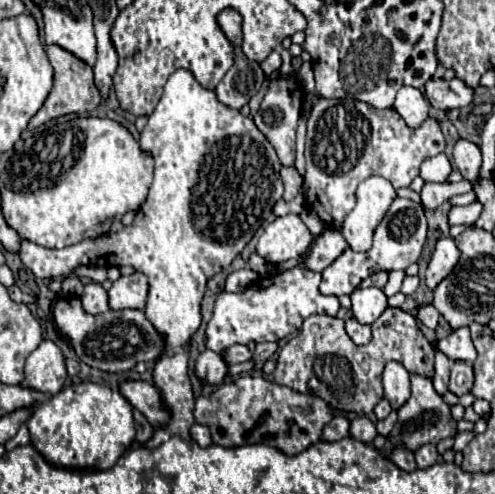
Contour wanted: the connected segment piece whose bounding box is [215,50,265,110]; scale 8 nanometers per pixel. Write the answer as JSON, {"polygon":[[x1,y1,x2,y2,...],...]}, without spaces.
{"polygon":[[237,50,235,52,235,64,229,68,229,72,223,76,223,80,217,84,215,94,217,100,223,102,229,108,243,108,251,96,255,96,261,88,265,74,257,62,247,60,247,56]]}

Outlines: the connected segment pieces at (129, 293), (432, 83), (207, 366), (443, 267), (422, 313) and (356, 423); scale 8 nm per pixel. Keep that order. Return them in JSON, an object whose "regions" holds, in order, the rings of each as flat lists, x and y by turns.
{"regions":[[[133,272,131,276,121,276,113,282,109,290,109,308,125,310,125,308,143,308,147,300,147,276,141,272]],[[431,78,425,84,425,96,433,108,447,112,453,108,469,106,473,102,475,90,469,88,461,78]],[[205,350,195,364,195,372,201,380,207,380,211,384,221,384,229,372,229,364,221,360,221,352]],[[443,238,443,240,437,240,435,244,435,252,431,256,431,262,429,262,429,268,427,268,427,276,425,276,425,284,429,290,435,290,437,284,449,276,449,272,457,266,461,258,461,252,455,244,453,238]],[[429,304,429,306,423,306,419,308,419,320,427,326,427,328,435,328,437,322,439,322,439,312]],[[359,416,359,418,355,418,355,420,351,422,349,434,355,436,357,440,365,442,365,444,371,444,371,442,375,440,375,436,377,436,377,428,375,428,375,424,373,424,369,418]]]}

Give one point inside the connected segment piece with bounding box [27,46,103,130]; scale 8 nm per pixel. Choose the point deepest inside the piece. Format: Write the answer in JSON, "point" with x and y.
{"point":[73,90]}

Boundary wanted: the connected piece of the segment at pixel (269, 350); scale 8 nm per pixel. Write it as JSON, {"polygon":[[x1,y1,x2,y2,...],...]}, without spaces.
{"polygon":[[259,342,255,346,255,362,257,362,257,368,261,368,273,354,277,352,277,342]]}

